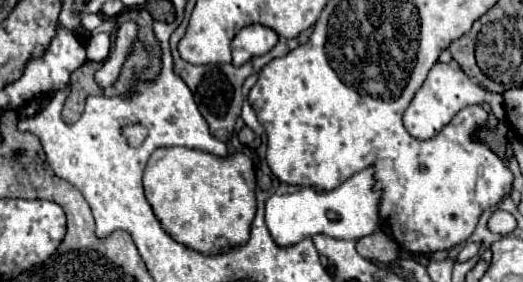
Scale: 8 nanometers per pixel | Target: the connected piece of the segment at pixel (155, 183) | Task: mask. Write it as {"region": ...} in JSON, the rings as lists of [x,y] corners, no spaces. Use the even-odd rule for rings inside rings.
{"region":[[[160,147],[152,153],[146,165],[144,193],[164,231],[168,231],[178,243],[184,243],[184,247],[192,247],[202,255],[220,255],[220,251],[230,251],[248,241],[256,213],[256,177],[250,157],[242,151],[222,158],[188,147]]]}

